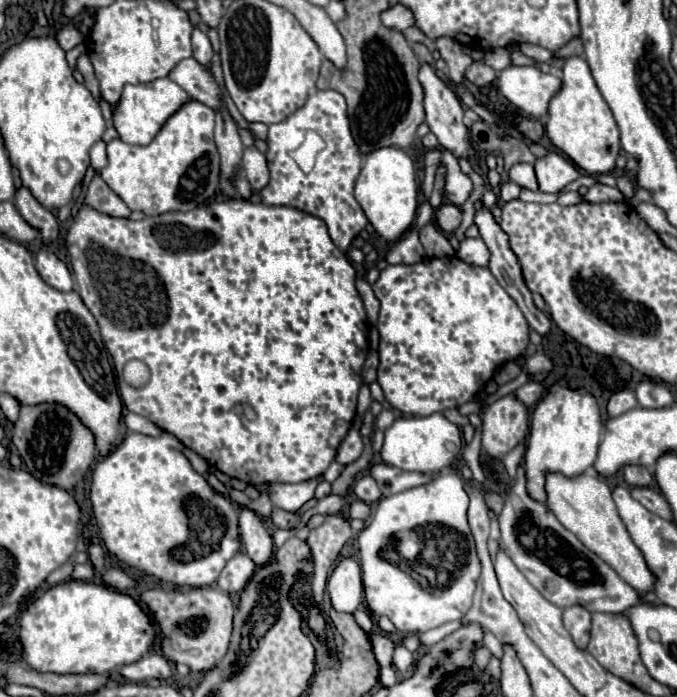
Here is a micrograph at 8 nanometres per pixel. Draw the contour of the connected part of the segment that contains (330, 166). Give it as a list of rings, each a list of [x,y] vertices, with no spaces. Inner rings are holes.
[[[315,90],[309,94],[303,108],[293,112],[283,122],[271,124],[267,132],[267,162],[271,178],[261,190],[261,202],[291,206],[321,218],[329,228],[333,244],[341,252],[347,252],[353,238],[359,236],[359,232],[367,226],[367,216],[363,216],[363,210],[353,196],[353,186],[361,170],[361,152],[351,136],[345,96],[335,90]],[[305,130],[319,132],[327,144],[317,156],[315,168],[309,174],[303,174],[297,162],[289,156],[289,152],[299,148],[303,142]]]

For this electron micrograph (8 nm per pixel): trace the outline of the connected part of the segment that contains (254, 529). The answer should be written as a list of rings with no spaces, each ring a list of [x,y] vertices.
[[[241,508],[239,512],[239,534],[247,556],[255,562],[255,566],[263,566],[271,560],[273,554],[273,538],[265,530],[261,516],[249,508]]]

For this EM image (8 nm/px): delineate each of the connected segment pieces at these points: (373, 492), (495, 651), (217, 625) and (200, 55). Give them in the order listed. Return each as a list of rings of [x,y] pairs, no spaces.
[[[361,476],[357,482],[355,482],[355,488],[353,492],[357,494],[357,498],[361,498],[363,502],[367,504],[375,504],[379,498],[381,498],[381,492],[379,492],[379,486],[377,482],[371,478],[371,476]]]
[[[483,628],[483,644],[485,644],[485,648],[487,648],[493,656],[501,658],[501,654],[503,654],[503,650],[501,650],[501,642],[499,642],[491,632],[487,632],[485,628]]]
[[[203,586],[183,592],[147,590],[141,594],[141,598],[147,602],[163,632],[163,654],[169,660],[187,664],[195,672],[207,672],[225,656],[235,612],[235,606],[231,598],[225,596],[225,592],[215,590],[213,586]]]
[[[193,34],[193,58],[199,60],[201,64],[209,64],[213,56],[211,42],[205,34]]]

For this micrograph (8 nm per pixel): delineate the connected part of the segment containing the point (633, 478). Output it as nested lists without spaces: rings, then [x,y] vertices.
[[[625,466],[623,476],[629,486],[649,486],[653,482],[653,476],[645,466]]]

